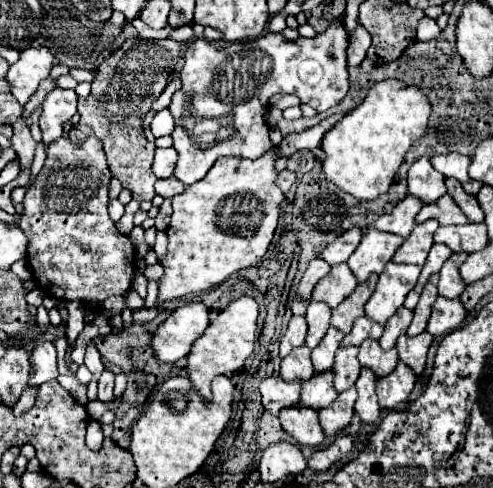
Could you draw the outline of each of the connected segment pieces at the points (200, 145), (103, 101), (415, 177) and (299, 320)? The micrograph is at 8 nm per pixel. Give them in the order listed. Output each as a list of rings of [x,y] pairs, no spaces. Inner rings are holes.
[[[342,17],[330,23],[330,29],[318,33],[314,39],[298,37],[296,41],[286,41],[280,33],[266,33],[252,41],[242,43],[210,43],[206,39],[196,39],[188,45],[184,55],[184,67],[180,69],[182,87],[172,95],[172,103],[168,105],[176,127],[172,131],[174,149],[178,151],[178,163],[174,169],[174,177],[184,185],[192,185],[202,179],[208,169],[214,165],[218,157],[240,157],[240,159],[258,159],[264,155],[272,141],[268,137],[268,123],[264,119],[266,107],[270,97],[276,93],[292,93],[308,103],[318,113],[338,105],[348,93],[348,65],[346,65],[346,47],[348,47],[348,33],[344,29]]]
[[[128,39],[110,59],[106,59],[96,71],[96,81],[92,83],[92,93],[86,99],[78,99],[80,125],[68,133],[74,143],[86,141],[90,135],[104,143],[104,153],[108,157],[108,167],[114,177],[118,177],[126,189],[132,191],[138,201],[154,199],[156,175],[152,173],[152,159],[156,145],[144,137],[142,119],[152,107],[152,101],[164,91],[166,81],[180,61],[180,43],[164,39],[162,43],[152,43],[146,39]]]
[[[428,157],[416,159],[408,169],[408,193],[422,199],[422,203],[434,203],[446,193],[444,175],[434,171]]]
[[[292,317],[288,323],[288,329],[280,341],[280,357],[288,355],[294,347],[304,345],[304,337],[306,337],[306,319],[304,317]]]

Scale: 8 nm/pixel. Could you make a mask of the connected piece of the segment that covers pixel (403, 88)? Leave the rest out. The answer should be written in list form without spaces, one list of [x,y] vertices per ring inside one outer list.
[[[398,79],[374,83],[364,101],[324,135],[320,145],[326,155],[322,161],[324,177],[356,199],[370,201],[386,193],[404,161],[404,153],[426,133],[430,113],[432,107],[418,87]]]

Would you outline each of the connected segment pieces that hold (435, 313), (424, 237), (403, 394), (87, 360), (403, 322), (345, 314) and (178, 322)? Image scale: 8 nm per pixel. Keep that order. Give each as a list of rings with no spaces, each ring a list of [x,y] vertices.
[[[436,297],[426,331],[432,333],[434,337],[440,337],[458,329],[464,323],[464,319],[466,319],[466,309],[462,307],[460,299]]]
[[[428,219],[422,225],[416,225],[414,231],[406,237],[406,241],[398,247],[392,261],[394,263],[412,263],[412,265],[422,267],[432,243],[434,243],[432,235],[436,229],[438,229],[438,223],[434,223],[434,219]]]
[[[398,363],[396,369],[390,375],[384,375],[376,381],[376,395],[382,409],[394,409],[398,403],[402,403],[414,389],[416,375],[406,367],[406,363]]]
[[[92,341],[86,343],[86,357],[84,357],[84,365],[88,367],[88,371],[94,375],[94,379],[98,379],[104,371],[104,365],[102,365],[102,357],[96,349],[96,345]]]
[[[400,307],[400,309],[392,315],[392,319],[386,321],[386,325],[384,325],[384,335],[380,337],[380,347],[382,347],[384,351],[392,349],[392,347],[396,345],[396,339],[406,333],[410,321],[412,321],[412,311],[406,309],[406,307]]]
[[[370,275],[370,279],[366,279],[366,283],[358,283],[358,287],[352,291],[352,295],[348,295],[348,299],[344,299],[342,305],[332,309],[330,325],[340,329],[342,333],[348,333],[352,329],[352,323],[364,315],[364,305],[376,287],[376,281],[378,281],[378,275]]]
[[[204,303],[182,305],[156,329],[150,347],[160,363],[176,363],[186,357],[192,343],[206,331],[208,307]]]

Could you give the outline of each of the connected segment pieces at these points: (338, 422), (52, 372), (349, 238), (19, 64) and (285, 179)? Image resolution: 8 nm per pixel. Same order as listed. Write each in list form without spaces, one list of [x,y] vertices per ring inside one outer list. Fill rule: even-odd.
[[[355,386],[342,391],[330,407],[324,407],[322,411],[318,411],[318,419],[320,419],[324,435],[334,437],[350,423],[354,415],[354,401],[356,401]]]
[[[52,343],[36,345],[30,355],[30,365],[32,365],[32,375],[28,379],[28,385],[32,387],[38,387],[60,375],[58,363],[56,363],[56,349]]]
[[[350,227],[346,229],[338,239],[334,239],[332,243],[328,243],[324,249],[322,249],[322,259],[328,263],[328,265],[338,265],[338,263],[344,263],[348,261],[348,257],[354,253],[354,249],[358,247],[362,239],[362,229],[360,227]]]
[[[30,47],[20,53],[20,59],[10,65],[6,81],[10,83],[10,91],[18,99],[20,105],[34,95],[40,81],[50,75],[54,67],[54,55],[46,47]]]
[[[292,171],[278,173],[278,187],[282,187],[284,193],[288,193],[294,183],[296,183],[296,173],[292,173]]]

